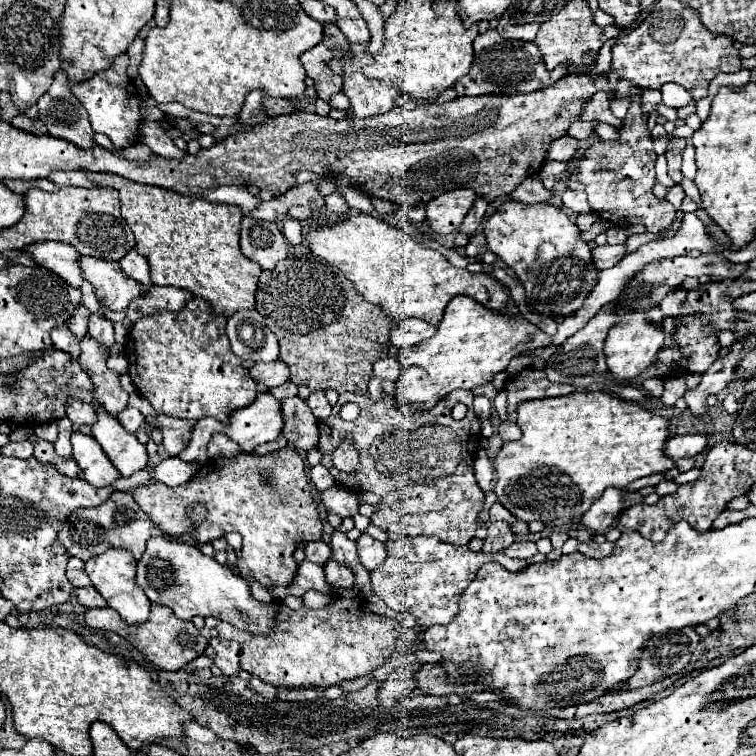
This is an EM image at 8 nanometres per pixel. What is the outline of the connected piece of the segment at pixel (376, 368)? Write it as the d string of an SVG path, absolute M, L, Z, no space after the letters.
M385 357L373 365L373 373L383 381L397 381L401 373L401 365L397 357Z

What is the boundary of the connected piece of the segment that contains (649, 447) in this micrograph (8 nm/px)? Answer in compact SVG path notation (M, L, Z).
M585 391L585 393L571 393L571 395L563 395L563 397L545 397L545 399L531 399L531 401L523 401L517 407L517 425L523 431L523 437L517 441L507 441L503 443L503 447L499 449L499 453L495 455L493 463L495 463L495 473L497 473L497 483L495 483L495 495L499 499L499 503L503 507L507 507L517 519L521 521L543 521L549 527L561 527L567 523L577 523L585 511L603 495L603 491L607 487L627 487L629 483L633 483L635 479L647 477L651 473L665 473L671 467L675 467L675 463L671 459L667 459L663 455L663 443L667 441L669 433L667 433L667 421L661 415L655 415L651 411L647 411L645 407L631 403L631 401L623 401L619 397L613 397L606 391Z

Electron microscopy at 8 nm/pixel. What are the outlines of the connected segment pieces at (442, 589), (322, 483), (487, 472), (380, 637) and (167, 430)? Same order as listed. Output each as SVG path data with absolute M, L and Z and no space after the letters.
M413 537L405 541L387 541L387 559L375 573L371 573L373 591L385 601L385 605L399 613L413 613L423 627L443 625L457 613L459 597L473 581L479 565L487 561L498 561L509 571L520 571L530 564L526 559L510 558L503 553L473 553L467 545L449 545L437 537Z
M315 465L315 467L311 467L309 477L311 477L311 481L313 481L313 485L315 485L317 491L325 491L325 489L329 489L331 485L335 485L333 477L329 475L329 471L327 471L323 465Z
M479 451L475 457L475 479L481 491L489 491L493 485L493 465L483 451Z
M359 595L351 599L335 597L323 609L309 609L303 605L301 609L293 611L285 603L279 603L279 611L275 615L275 629L267 635L251 635L249 631L241 631L223 621L217 625L221 639L237 641L243 647L241 669L249 671L251 675L257 675L259 679L275 687L323 687L323 689L347 679L369 675L375 669L383 667L395 653L395 639L399 637L401 629L403 627L399 625L399 621L373 613L367 601Z
M157 415L155 423L163 431L163 445L169 449L169 455L177 455L189 441L189 433L193 429L193 421L175 419L167 415Z

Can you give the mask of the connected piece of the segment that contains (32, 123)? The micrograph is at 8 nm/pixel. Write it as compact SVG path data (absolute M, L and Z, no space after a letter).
M25 115L15 117L15 119L11 119L9 123L11 123L15 129L21 129L21 131L33 133L33 135L45 135L45 131L47 131L47 129L43 129L43 123L41 123L39 119L29 119L29 117L25 117Z

